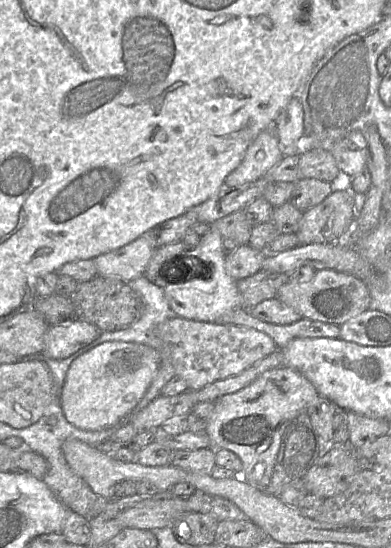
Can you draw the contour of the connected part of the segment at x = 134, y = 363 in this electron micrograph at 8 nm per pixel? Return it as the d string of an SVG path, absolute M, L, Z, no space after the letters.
M105 342L80 355L70 365L60 389L60 405L66 420L86 431L115 425L143 398L160 362L159 351L135 342Z

